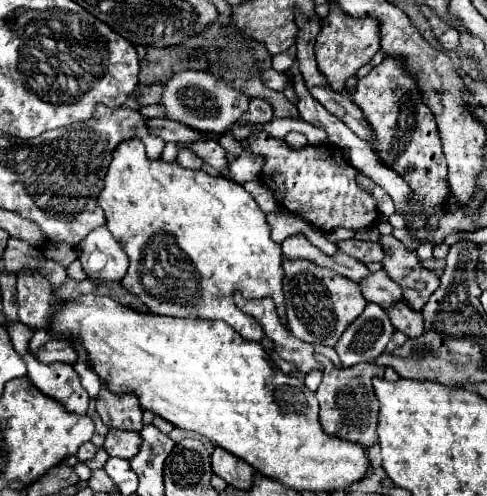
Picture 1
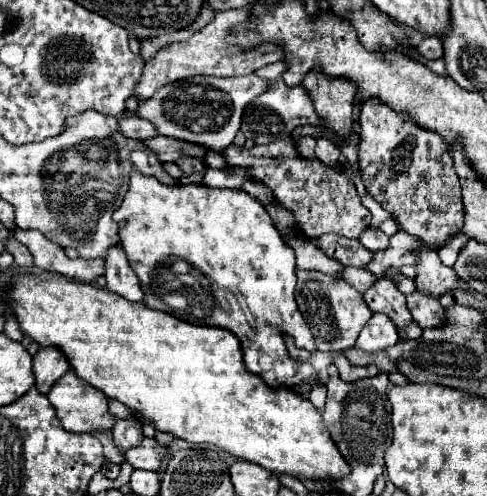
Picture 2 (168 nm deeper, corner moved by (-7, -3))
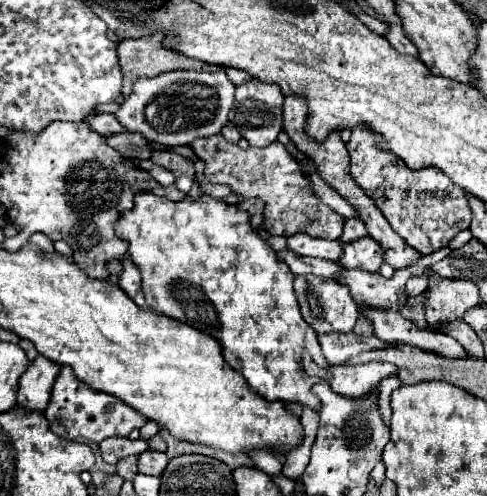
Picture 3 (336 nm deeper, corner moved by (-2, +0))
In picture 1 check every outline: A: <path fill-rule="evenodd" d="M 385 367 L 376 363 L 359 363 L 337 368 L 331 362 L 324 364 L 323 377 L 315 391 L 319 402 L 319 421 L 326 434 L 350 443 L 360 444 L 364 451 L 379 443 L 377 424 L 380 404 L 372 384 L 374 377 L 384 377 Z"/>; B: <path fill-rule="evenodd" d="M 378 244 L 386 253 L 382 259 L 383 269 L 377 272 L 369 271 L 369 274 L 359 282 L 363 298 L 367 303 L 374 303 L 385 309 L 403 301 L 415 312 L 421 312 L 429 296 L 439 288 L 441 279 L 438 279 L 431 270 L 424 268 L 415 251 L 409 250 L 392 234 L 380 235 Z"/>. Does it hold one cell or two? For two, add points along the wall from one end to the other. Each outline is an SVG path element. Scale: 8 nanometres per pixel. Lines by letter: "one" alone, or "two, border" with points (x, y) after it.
A: one
B: two, border (383, 268), (401, 290), (403, 300)

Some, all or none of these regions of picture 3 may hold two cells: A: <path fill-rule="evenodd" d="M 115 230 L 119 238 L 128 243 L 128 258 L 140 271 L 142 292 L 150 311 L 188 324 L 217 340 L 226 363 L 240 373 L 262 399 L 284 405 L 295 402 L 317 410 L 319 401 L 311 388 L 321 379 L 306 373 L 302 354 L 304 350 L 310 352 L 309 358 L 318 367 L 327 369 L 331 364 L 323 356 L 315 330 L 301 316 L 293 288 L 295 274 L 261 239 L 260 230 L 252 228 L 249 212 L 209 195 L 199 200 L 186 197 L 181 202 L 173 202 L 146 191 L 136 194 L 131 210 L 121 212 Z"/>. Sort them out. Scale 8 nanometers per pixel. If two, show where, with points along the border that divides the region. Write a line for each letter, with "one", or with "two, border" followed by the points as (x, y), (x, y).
A: one

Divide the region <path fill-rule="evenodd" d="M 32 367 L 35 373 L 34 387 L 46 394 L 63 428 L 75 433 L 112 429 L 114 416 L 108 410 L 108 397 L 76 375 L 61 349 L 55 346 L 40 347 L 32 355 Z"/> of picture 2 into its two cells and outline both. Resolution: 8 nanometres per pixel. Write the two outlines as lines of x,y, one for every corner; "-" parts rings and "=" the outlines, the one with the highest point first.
55,346
40,347
37,353
32,355
32,367
35,373
34,387
44,394
50,390
55,380
59,380
72,369
65,354
=
73,369
67,371
59,380
55,380
46,392
53,410
63,428
75,433
92,433
95,430
110,430
114,416
108,410
108,397
102,391
80,379

